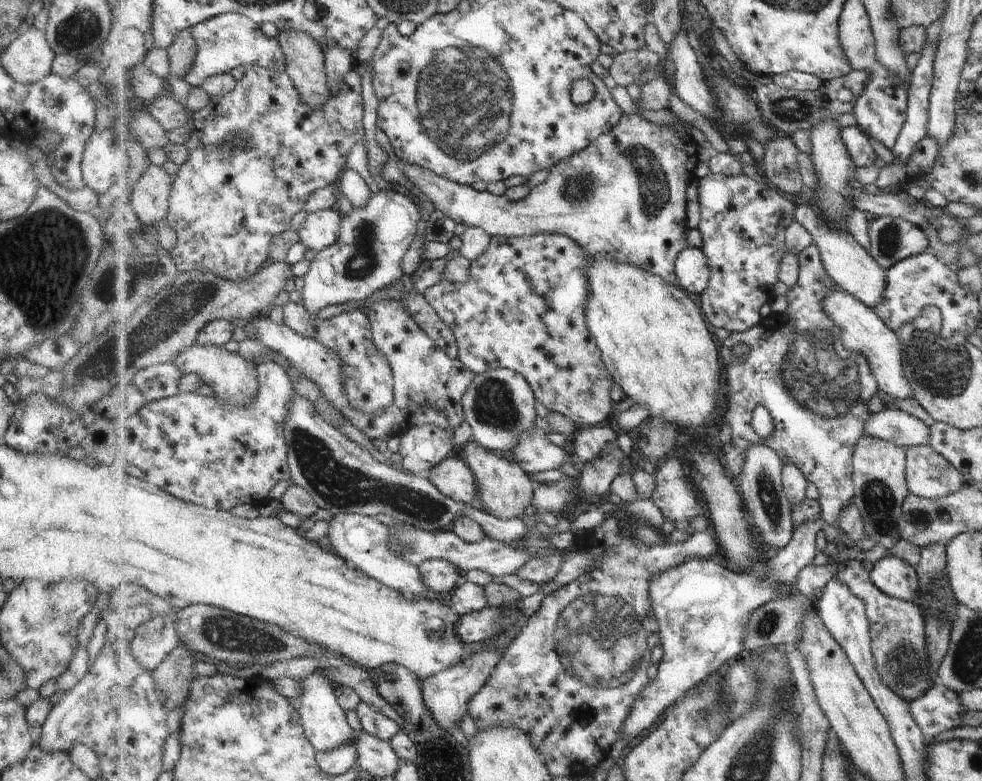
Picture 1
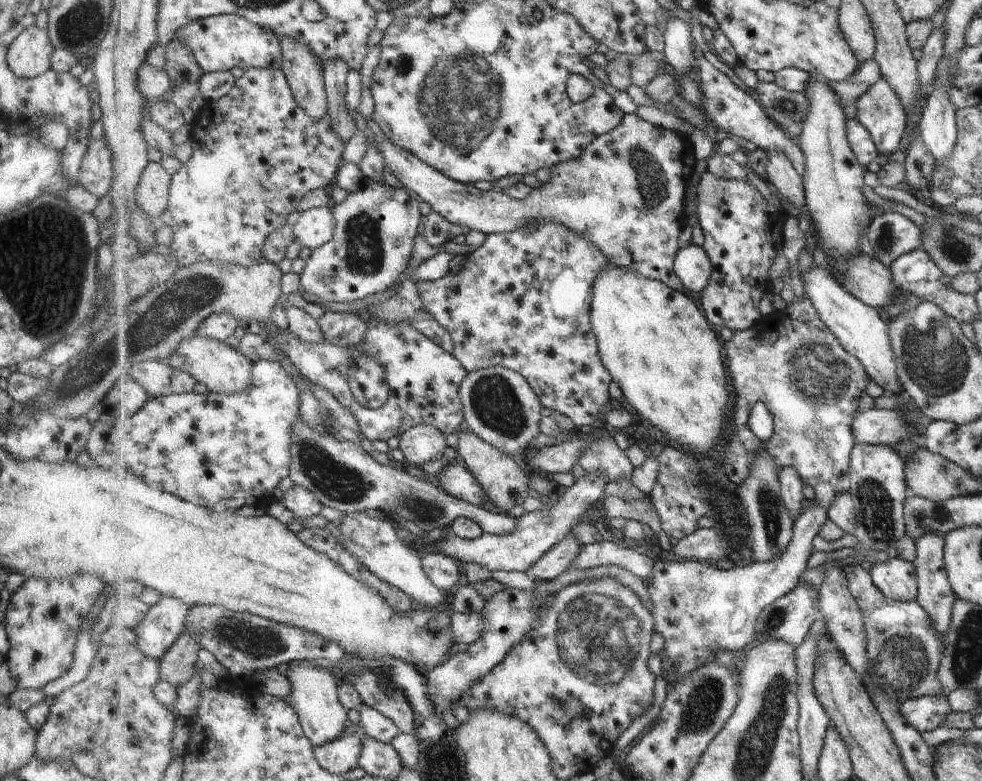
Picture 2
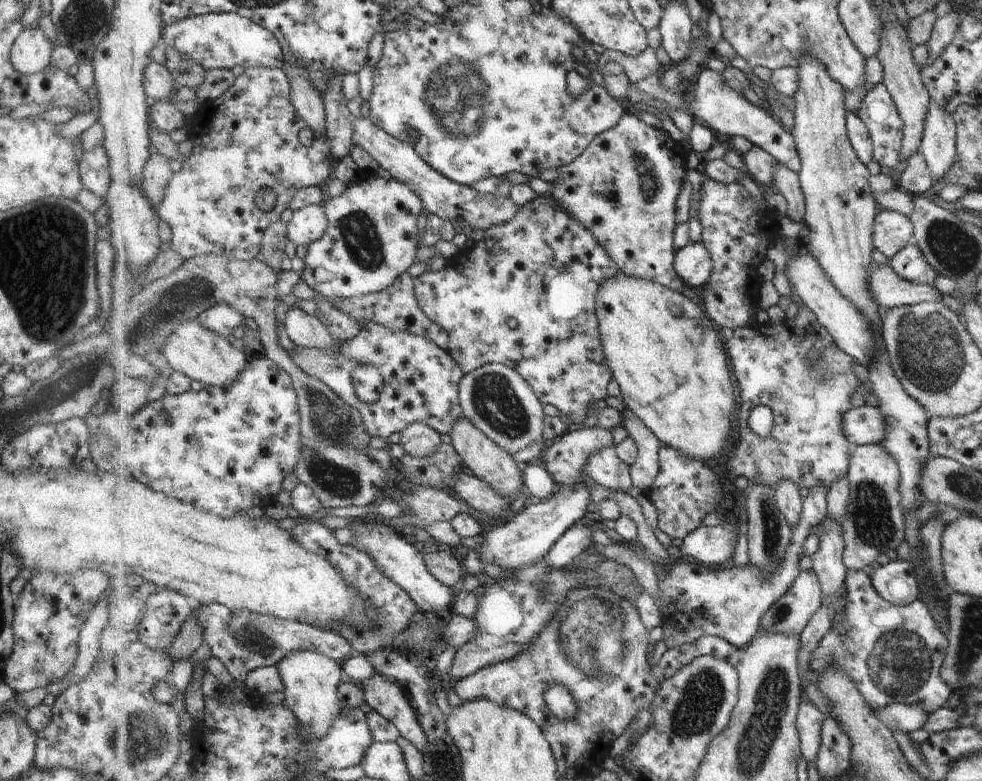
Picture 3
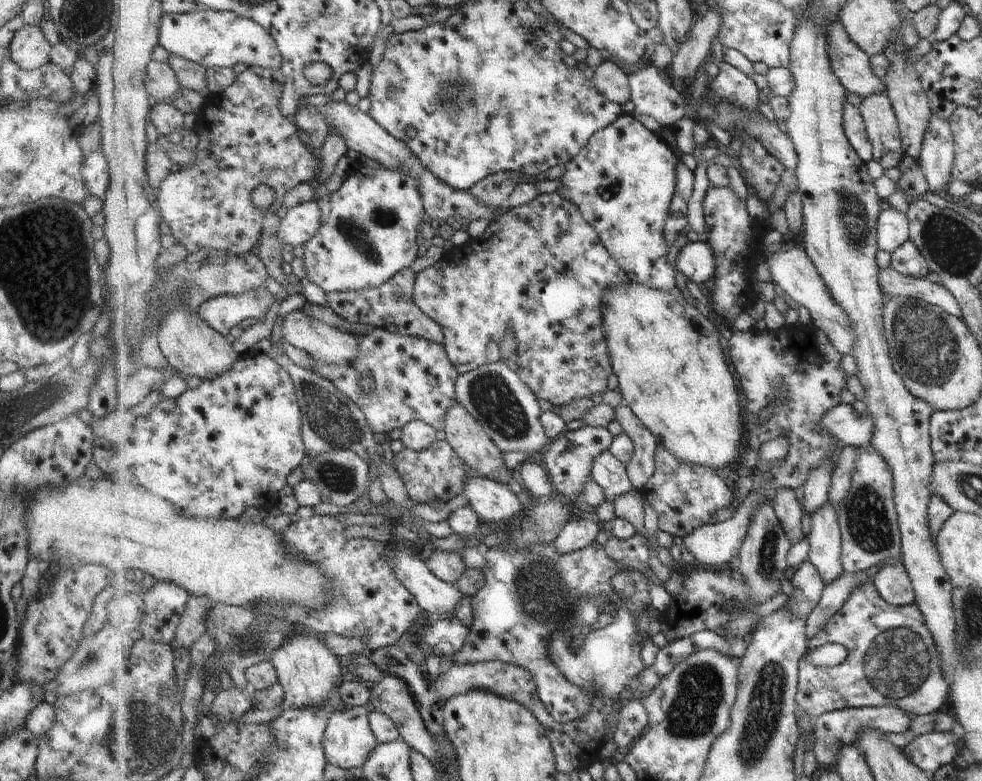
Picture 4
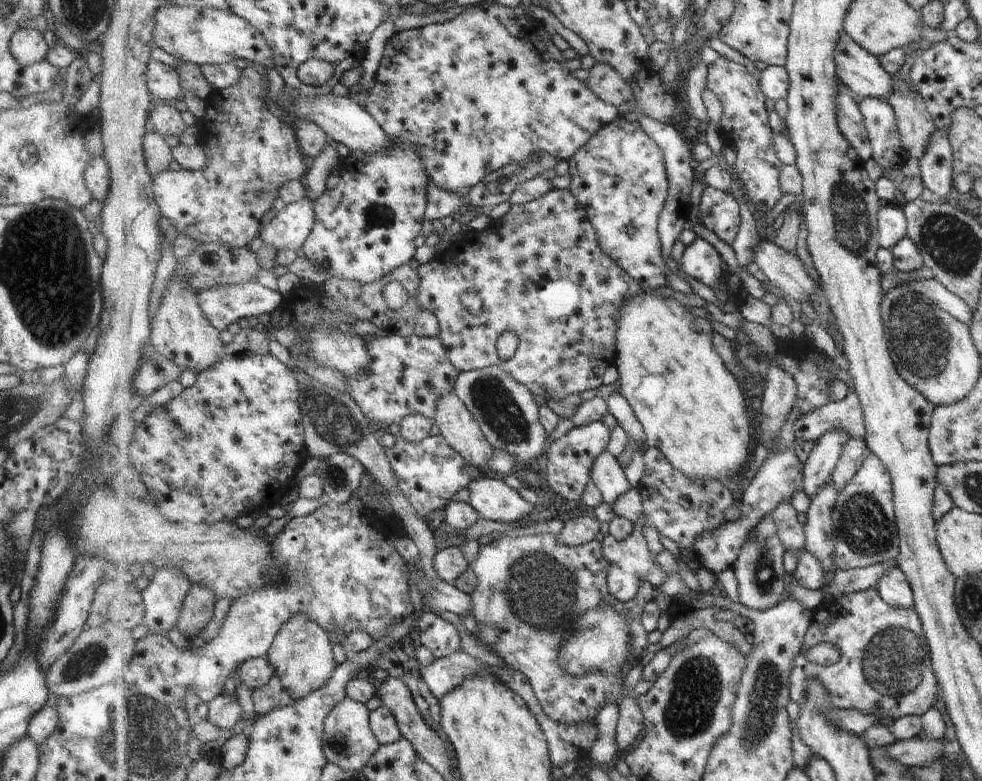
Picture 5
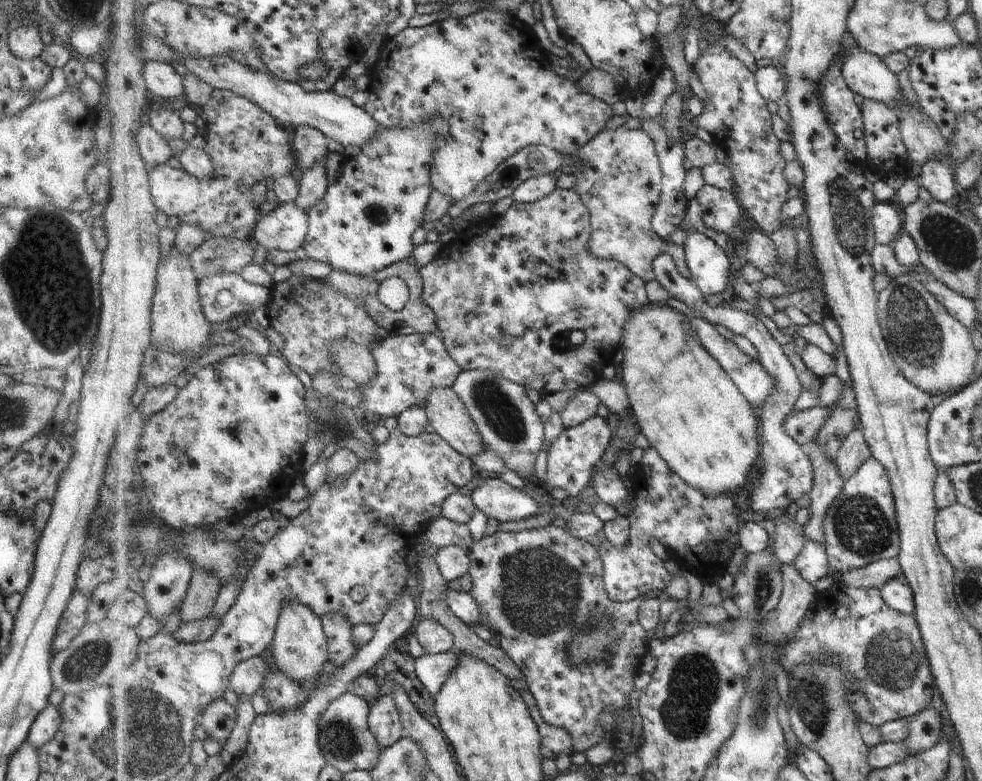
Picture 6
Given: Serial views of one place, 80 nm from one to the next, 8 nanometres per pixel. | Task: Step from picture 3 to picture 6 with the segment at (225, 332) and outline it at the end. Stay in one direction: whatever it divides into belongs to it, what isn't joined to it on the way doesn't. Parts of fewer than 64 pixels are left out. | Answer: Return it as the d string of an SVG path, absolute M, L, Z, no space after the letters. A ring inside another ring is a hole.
M217 272L213 276L207 276L198 282L200 300L202 301L203 312L206 314L207 321L211 325L215 322L227 322L234 318L235 314L243 312L251 315L257 308L269 309L269 304L273 302L273 290L245 282L237 273Z

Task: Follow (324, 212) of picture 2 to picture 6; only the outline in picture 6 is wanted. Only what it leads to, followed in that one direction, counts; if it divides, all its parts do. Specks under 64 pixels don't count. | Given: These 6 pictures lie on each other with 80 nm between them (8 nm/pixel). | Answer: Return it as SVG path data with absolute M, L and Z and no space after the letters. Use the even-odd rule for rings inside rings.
M279 203L278 208L259 218L258 223L255 224L252 240L255 244L263 246L267 251L279 250L295 253L297 248L303 247L310 228L309 218L307 218L308 211L303 210L297 203Z

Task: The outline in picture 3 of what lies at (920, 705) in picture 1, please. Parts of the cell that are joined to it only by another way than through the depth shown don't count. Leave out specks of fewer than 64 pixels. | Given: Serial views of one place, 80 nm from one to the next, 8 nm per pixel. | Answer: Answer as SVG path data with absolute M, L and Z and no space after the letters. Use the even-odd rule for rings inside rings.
M895 703L874 711L875 716L879 716L879 720L893 732L903 730L910 733L912 730L923 728L923 724L927 722L928 712L925 712L919 704L907 706L907 704Z

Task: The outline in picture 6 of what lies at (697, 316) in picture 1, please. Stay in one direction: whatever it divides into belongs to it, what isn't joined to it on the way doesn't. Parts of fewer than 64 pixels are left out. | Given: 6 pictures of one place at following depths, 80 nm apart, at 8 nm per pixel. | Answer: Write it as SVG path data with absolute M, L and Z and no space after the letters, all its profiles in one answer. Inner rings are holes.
M651 303L627 320L622 342L622 380L641 433L659 455L693 488L707 496L725 496L743 486L761 456L757 410L699 342L689 320L671 306Z

